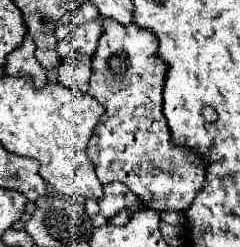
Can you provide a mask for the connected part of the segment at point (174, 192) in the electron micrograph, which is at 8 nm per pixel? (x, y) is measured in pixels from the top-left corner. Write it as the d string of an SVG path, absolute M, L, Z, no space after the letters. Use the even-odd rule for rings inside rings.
M105 19L105 33L99 39L99 45L91 57L93 73L89 79L87 93L107 109L107 115L99 131L95 131L95 135L91 137L87 155L95 167L101 185L113 181L125 183L131 191L135 191L135 195L145 207L151 207L155 211L183 213L191 205L195 191L199 191L199 187L203 185L205 163L193 151L171 145L171 131L163 115L163 83L167 75L167 65L157 57L157 49L159 43L155 35L151 35L151 31L143 31L137 25L123 27L111 19Z

